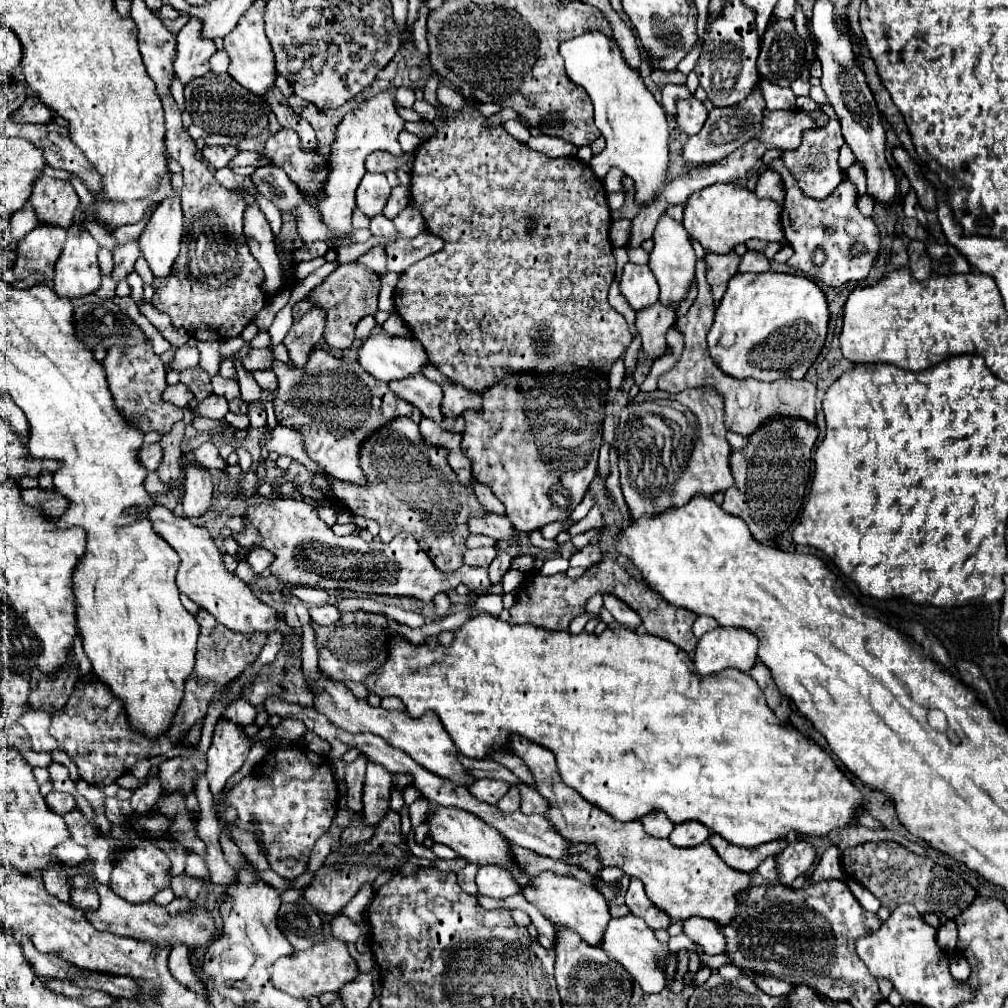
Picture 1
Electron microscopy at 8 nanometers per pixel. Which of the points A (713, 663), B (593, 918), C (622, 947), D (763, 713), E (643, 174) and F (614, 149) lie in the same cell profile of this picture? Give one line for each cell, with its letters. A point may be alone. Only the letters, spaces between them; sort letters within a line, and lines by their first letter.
A
B
C
D
E F

